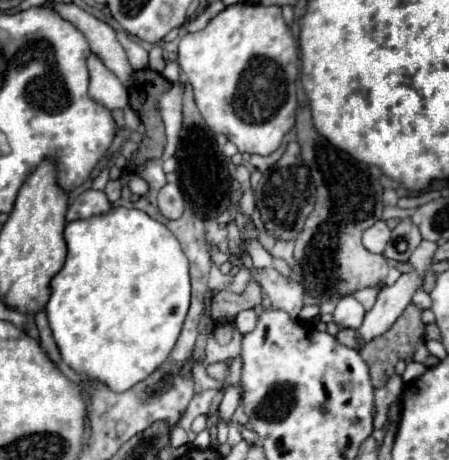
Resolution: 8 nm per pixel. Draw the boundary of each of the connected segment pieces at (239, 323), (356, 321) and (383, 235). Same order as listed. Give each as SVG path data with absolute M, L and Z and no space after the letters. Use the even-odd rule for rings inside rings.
M254 309L240 311L240 313L236 315L236 319L234 319L234 323L236 323L236 329L238 329L242 335L250 333L250 331L256 327L256 321L258 321L258 313L256 313Z
M346 295L338 301L334 309L334 323L340 329L358 329L364 319L364 313L364 307L352 295Z
M384 221L374 223L374 225L368 227L368 229L364 231L364 235L362 235L364 247L366 247L368 251L372 251L372 253L382 253L384 247L386 247L386 243L388 243L388 239L390 239L390 229L388 229L388 225L386 225Z

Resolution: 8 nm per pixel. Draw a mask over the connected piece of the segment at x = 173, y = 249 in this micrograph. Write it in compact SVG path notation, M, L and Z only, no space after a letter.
M114 207L110 209L108 213L104 215L96 215L96 217L90 217L90 219L78 219L78 221L72 221L66 225L64 229L64 239L66 239L66 245L68 245L68 257L66 257L66 263L64 267L60 269L60 273L52 279L50 287L52 287L52 297L46 305L46 315L48 315L48 323L52 327L52 333L54 333L54 339L56 339L56 345L60 349L60 355L62 355L62 363L66 363L68 367L72 367L78 375L82 377L88 377L88 379L96 379L100 383L104 383L110 391L126 391L130 389L132 385L140 383L142 379L146 379L160 363L164 363L164 359L170 355L178 335L180 335L180 329L182 329L182 323L184 323L184 317L188 313L188 307L190 307L190 277L188 277L188 259L178 243L178 239L158 221L154 221L150 215L146 215L144 211L138 211L138 209L126 209L126 207Z

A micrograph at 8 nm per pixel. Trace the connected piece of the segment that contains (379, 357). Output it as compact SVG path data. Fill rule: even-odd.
M408 305L390 331L358 349L358 353L370 367L374 387L386 385L388 377L394 373L394 365L398 359L412 361L416 345L422 341L424 333L420 313L422 311L416 305Z

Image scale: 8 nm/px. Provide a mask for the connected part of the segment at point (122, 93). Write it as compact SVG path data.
M98 55L88 57L88 71L90 71L90 97L104 107L124 109L128 105L128 95L120 79L98 59Z

